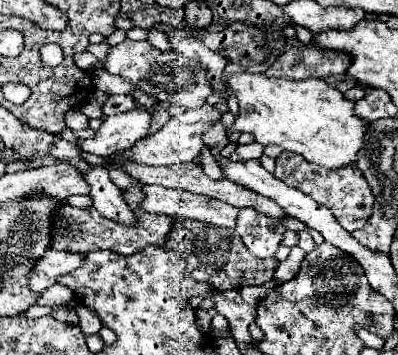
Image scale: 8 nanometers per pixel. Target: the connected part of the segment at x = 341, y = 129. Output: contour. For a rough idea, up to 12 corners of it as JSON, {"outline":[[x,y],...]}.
{"outline":[[228,74],[250,132],[326,168],[356,162],[368,122],[320,78]]}

